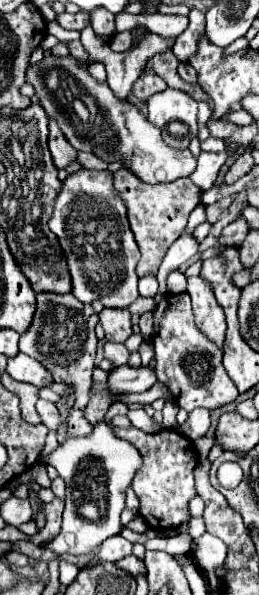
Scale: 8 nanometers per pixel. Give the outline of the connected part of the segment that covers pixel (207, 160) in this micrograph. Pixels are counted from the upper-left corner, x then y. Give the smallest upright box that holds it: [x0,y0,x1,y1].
[189,150,227,190]

